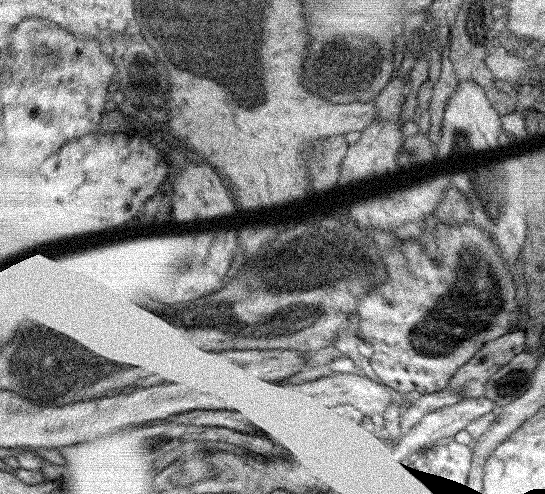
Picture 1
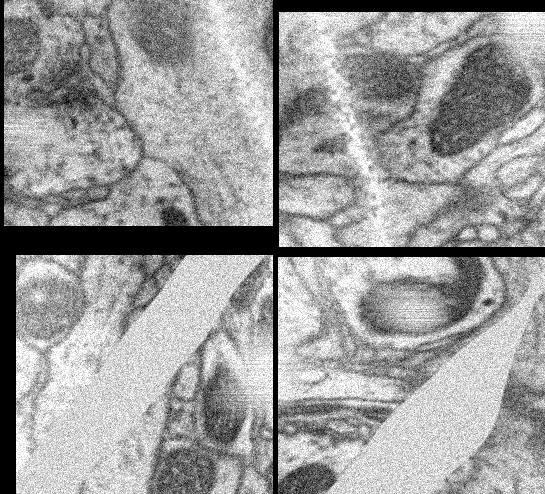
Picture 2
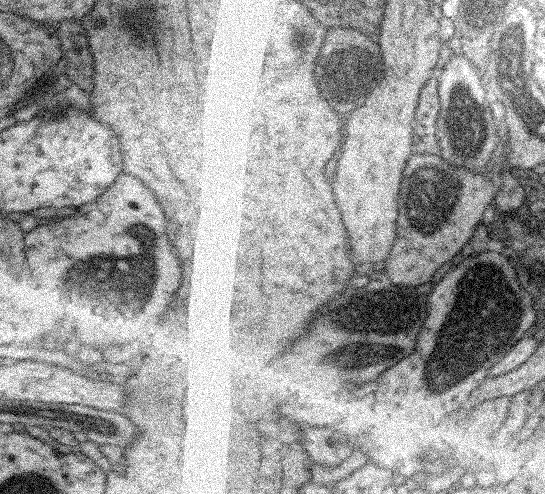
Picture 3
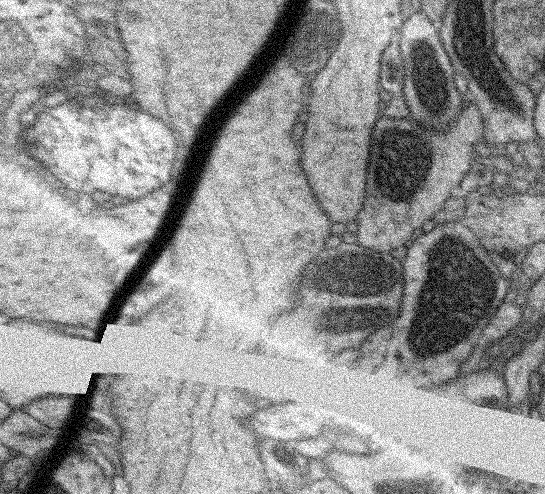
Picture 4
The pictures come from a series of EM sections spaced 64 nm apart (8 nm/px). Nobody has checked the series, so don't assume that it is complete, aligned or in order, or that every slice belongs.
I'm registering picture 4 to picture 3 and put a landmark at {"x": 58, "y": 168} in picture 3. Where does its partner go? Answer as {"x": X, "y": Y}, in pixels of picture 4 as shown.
{"x": 113, "y": 157}

